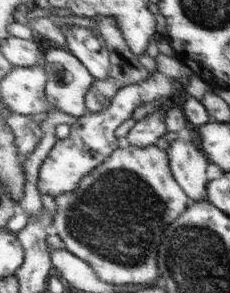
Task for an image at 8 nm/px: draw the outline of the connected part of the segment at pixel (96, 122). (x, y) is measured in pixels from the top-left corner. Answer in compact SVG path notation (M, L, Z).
M155 71L149 81L121 89L107 109L99 113L89 111L80 118L72 125L72 134L64 140L59 138L53 151L42 163L39 172L39 191L57 196L80 189L82 179L91 175L99 166L104 165L121 148L122 140L118 137L117 130L133 117L135 109L139 109L143 103L171 97L177 86L180 86L180 78Z

